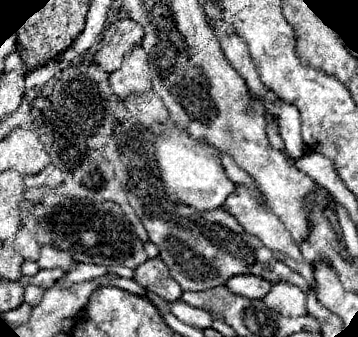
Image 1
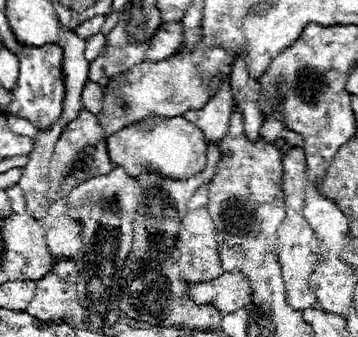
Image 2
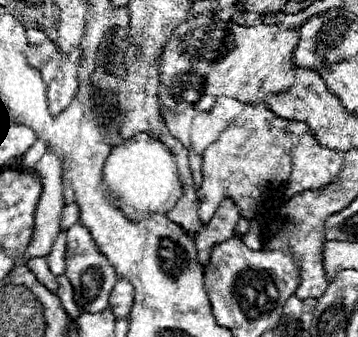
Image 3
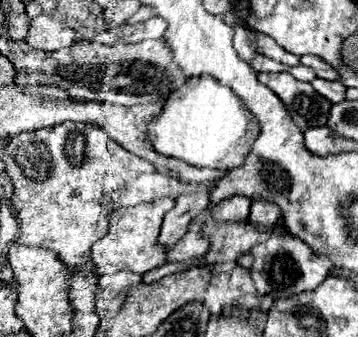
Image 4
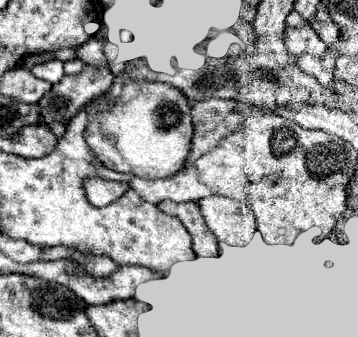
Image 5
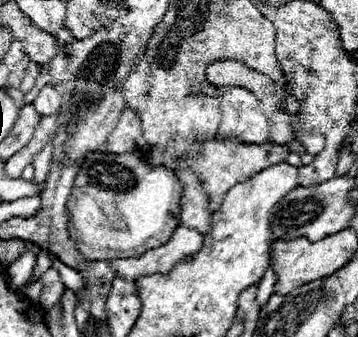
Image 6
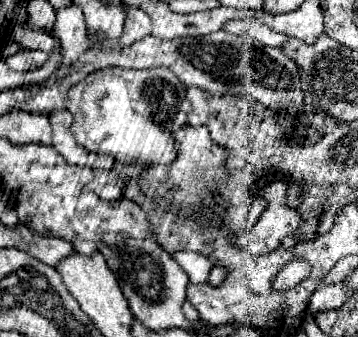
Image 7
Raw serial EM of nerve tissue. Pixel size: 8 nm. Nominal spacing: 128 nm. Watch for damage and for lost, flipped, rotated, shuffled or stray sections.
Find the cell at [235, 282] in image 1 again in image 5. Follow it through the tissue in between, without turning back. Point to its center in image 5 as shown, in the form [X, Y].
[34, 141]

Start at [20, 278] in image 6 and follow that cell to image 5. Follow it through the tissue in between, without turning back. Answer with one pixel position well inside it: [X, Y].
[93, 53]

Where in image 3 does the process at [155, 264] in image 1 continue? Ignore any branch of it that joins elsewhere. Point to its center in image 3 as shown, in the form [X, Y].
[71, 214]

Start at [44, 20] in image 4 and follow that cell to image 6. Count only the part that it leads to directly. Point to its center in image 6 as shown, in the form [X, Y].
[88, 11]

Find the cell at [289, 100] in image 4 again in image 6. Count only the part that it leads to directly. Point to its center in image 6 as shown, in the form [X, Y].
[48, 229]

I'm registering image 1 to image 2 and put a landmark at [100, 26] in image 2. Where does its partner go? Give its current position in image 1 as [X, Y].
[216, 330]

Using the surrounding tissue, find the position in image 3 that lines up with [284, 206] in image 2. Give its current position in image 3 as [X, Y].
[283, 177]

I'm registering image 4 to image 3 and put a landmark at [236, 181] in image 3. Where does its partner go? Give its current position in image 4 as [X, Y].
[179, 233]

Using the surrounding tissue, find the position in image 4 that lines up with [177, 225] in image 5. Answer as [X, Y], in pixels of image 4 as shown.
[187, 224]

